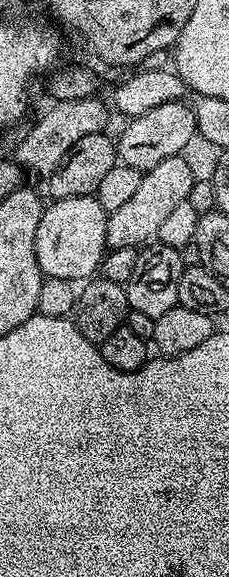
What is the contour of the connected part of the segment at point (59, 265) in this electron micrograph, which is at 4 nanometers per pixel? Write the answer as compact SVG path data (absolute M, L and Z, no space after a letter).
M95 196L52 200L45 207L42 218L38 222L38 234L34 234L34 254L45 277L66 278L73 282L87 281L101 271L108 251L108 213L97 202Z

